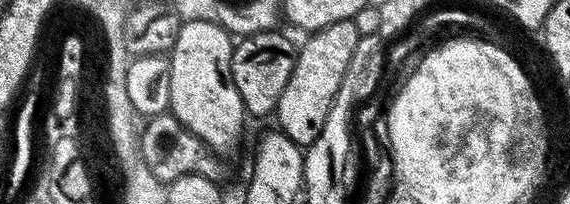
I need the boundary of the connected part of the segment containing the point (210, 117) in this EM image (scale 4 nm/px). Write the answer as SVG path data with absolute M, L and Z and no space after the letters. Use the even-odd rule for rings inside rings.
M186 20L181 23L170 49L170 112L217 157L232 156L240 148L246 113L232 77L234 40L228 31L212 20Z

